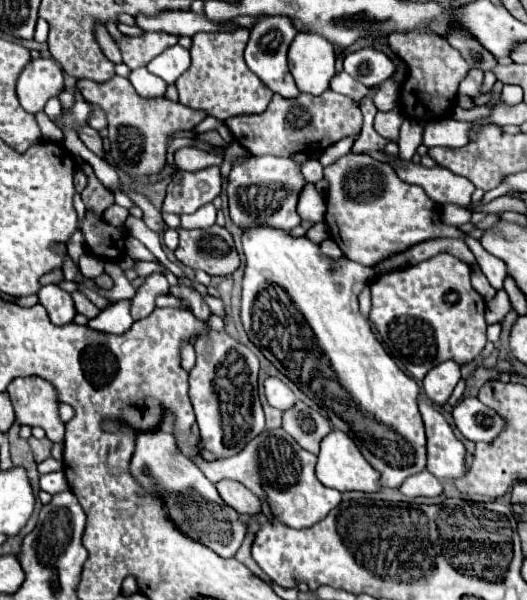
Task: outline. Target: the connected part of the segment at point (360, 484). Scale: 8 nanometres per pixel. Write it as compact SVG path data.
M334 429L326 441L320 443L320 453L318 453L318 465L316 465L316 477L326 485L334 487L338 491L364 491L364 493L376 493L382 489L380 485L380 473L362 457L358 451L356 443Z

